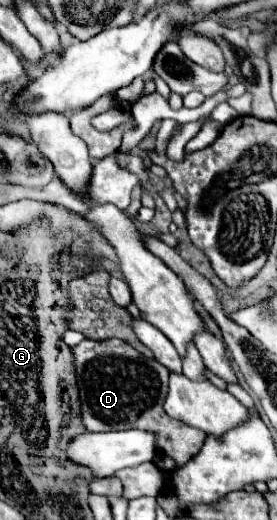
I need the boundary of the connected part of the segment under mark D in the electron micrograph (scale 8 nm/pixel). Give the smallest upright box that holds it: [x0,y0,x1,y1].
[72,339,206,469]

